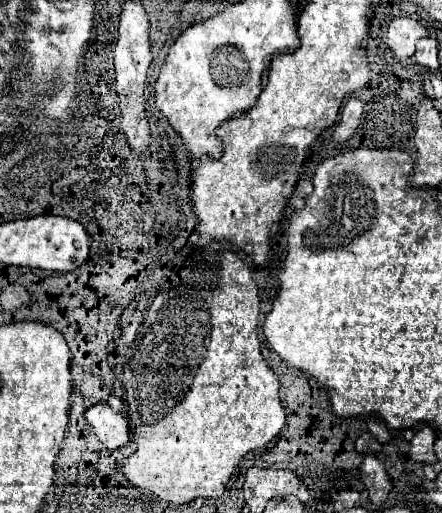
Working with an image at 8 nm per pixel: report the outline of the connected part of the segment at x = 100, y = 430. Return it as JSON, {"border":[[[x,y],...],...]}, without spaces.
{"border":[[[95,404],[85,412],[87,422],[91,424],[97,438],[105,444],[105,448],[121,448],[131,440],[131,424],[129,418],[121,412],[111,410],[107,404]]]}

